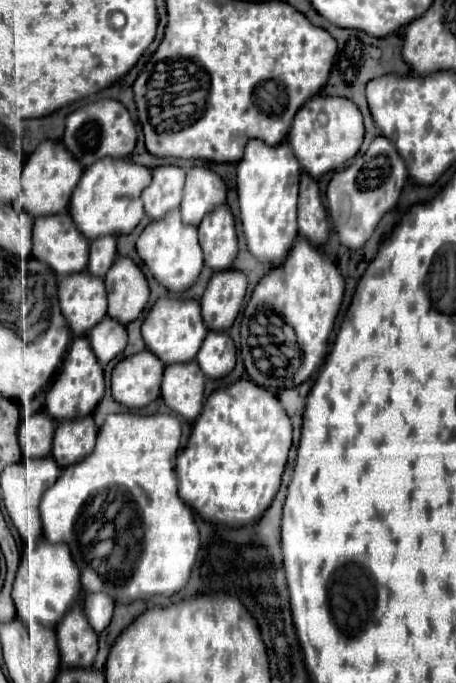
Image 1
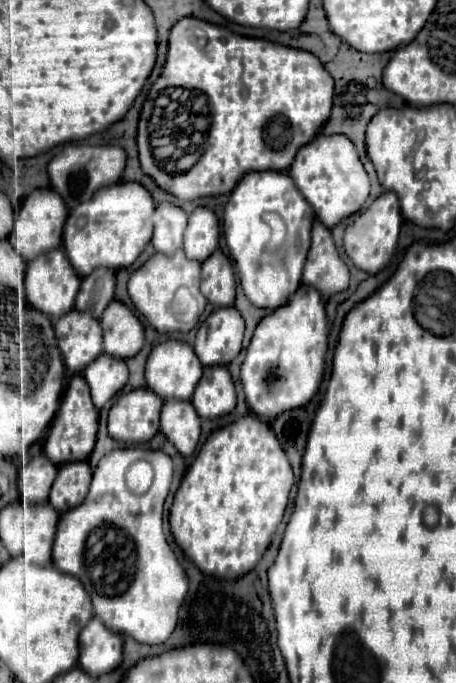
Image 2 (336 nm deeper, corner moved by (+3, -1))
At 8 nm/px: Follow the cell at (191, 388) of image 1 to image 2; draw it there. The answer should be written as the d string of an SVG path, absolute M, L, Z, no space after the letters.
M166 400L160 412L160 430L182 456L190 456L200 440L200 420L190 400Z

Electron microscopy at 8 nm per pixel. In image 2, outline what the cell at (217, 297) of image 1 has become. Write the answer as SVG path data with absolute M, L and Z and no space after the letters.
M230 306L230 308L216 308L198 328L194 352L202 360L204 366L228 366L242 348L242 336L244 336L244 318L242 314Z

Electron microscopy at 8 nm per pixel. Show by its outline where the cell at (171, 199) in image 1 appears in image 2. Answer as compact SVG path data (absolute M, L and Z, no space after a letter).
M160 202L152 216L152 246L156 252L174 254L182 248L182 236L186 230L188 216L182 208L174 206L172 202Z

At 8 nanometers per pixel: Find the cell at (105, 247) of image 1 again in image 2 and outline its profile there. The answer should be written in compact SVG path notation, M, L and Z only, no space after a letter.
M98 268L98 272L86 276L78 292L76 310L100 318L104 308L114 300L114 284L114 272L106 272L106 268Z

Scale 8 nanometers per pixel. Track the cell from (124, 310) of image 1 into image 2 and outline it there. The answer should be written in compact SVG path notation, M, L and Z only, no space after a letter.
M112 300L100 318L104 330L104 352L116 358L130 358L144 346L144 326L122 302Z

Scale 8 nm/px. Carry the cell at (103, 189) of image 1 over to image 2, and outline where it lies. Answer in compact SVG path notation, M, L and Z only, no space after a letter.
M116 182L98 188L90 200L72 208L64 226L64 248L70 264L80 276L90 274L98 266L112 270L130 266L152 238L148 218L154 212L154 198L138 182Z

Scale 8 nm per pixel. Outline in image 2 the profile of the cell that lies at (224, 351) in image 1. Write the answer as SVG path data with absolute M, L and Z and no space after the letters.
M204 368L192 404L202 418L218 418L236 406L236 390L228 368Z

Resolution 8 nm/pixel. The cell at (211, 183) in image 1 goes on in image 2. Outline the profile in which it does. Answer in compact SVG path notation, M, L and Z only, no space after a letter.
M198 206L188 216L188 228L184 234L186 256L202 262L218 248L218 240L220 240L220 224L216 214L206 206Z

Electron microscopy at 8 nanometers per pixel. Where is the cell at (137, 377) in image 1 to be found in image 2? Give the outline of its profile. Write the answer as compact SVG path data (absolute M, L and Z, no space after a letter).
M134 388L130 392L122 392L108 412L108 432L112 438L122 442L148 442L158 430L158 416L162 408L162 398L154 396L150 388Z

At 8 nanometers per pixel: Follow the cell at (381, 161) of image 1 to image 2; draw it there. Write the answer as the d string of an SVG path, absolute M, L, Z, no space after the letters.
M386 190L386 192L382 192L382 196L378 196L370 204L370 208L366 208L364 212L354 212L350 218L352 218L352 222L346 226L346 232L344 232L346 254L350 256L350 260L354 262L356 268L376 274L390 262L390 258L396 250L398 232L400 232L400 224L402 224L398 196L394 196L394 192L390 192L390 190Z

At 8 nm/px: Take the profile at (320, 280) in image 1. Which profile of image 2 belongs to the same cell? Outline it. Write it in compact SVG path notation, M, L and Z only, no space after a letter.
M298 286L288 304L276 308L260 320L242 364L242 386L250 410L264 422L280 412L304 406L318 390L324 374L324 354L328 344L328 318L324 300L314 288Z

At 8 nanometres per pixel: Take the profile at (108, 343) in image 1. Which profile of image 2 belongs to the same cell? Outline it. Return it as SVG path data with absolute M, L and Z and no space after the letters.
M102 352L102 356L98 356L98 360L94 360L94 364L90 364L82 374L90 384L96 408L102 408L128 382L126 362L116 356L106 356L106 352Z

